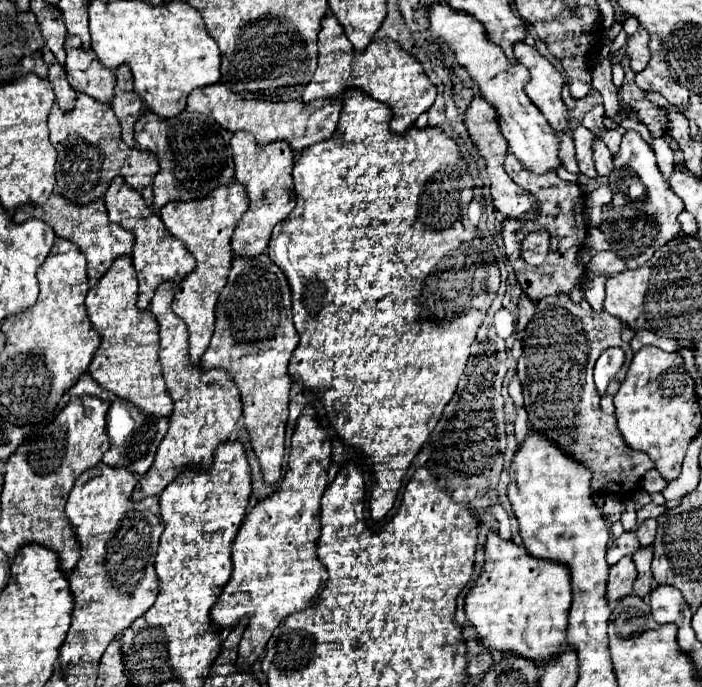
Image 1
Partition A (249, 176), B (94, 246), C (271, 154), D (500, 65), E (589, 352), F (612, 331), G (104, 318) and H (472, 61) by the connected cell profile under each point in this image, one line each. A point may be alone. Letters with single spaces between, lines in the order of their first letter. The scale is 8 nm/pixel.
A C
B
D H
E F
G

